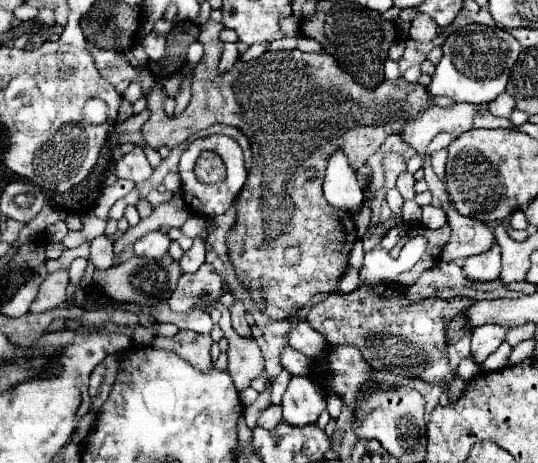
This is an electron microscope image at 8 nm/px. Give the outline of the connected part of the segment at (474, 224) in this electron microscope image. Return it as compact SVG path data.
M450 202L448 208L448 224L452 228L452 236L442 252L444 262L454 262L458 258L482 254L494 244L490 228L484 226L480 220L460 216L460 212L454 208L454 202Z

